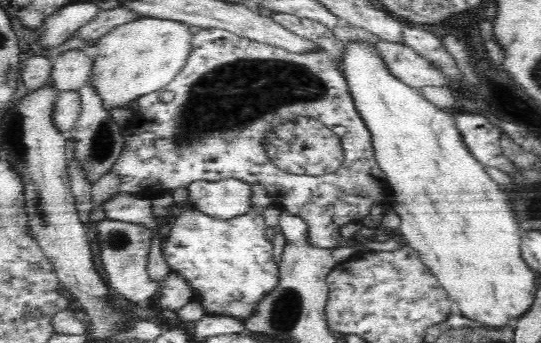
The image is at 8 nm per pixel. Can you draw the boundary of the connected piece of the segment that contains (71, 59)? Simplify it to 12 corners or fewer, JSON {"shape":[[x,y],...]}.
{"shape":[[83,49],[53,60],[48,84],[79,90],[95,62]]}

